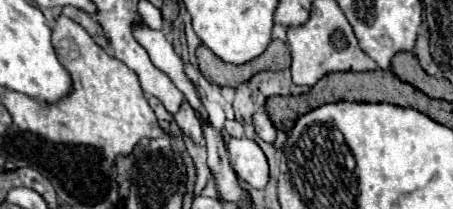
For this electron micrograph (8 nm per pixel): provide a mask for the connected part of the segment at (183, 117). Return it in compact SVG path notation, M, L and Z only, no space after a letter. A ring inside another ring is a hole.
M188 101L182 103L180 111L174 115L174 121L180 125L180 129L194 141L194 145L200 145L202 143L202 123L200 119L196 117L194 109L188 105Z

